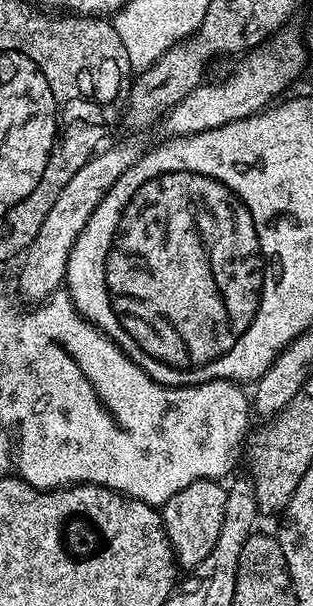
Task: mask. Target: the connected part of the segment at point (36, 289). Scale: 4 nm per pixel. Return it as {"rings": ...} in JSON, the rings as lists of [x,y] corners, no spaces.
{"rings":[[[121,143],[118,147],[108,147],[98,150],[93,158],[81,166],[79,173],[75,173],[75,177],[71,177],[71,181],[63,185],[59,197],[55,197],[55,205],[51,205],[47,217],[43,217],[43,225],[39,225],[35,241],[31,241],[31,245],[25,248],[20,260],[21,272],[17,275],[16,294],[26,304],[44,303],[50,295],[62,290],[71,249],[83,225],[87,225],[87,217],[95,213],[99,201],[103,201],[111,185],[115,185],[115,181],[119,181],[119,177],[123,177],[123,173],[127,173],[127,169],[131,169],[143,154],[143,147],[137,143]]]}

